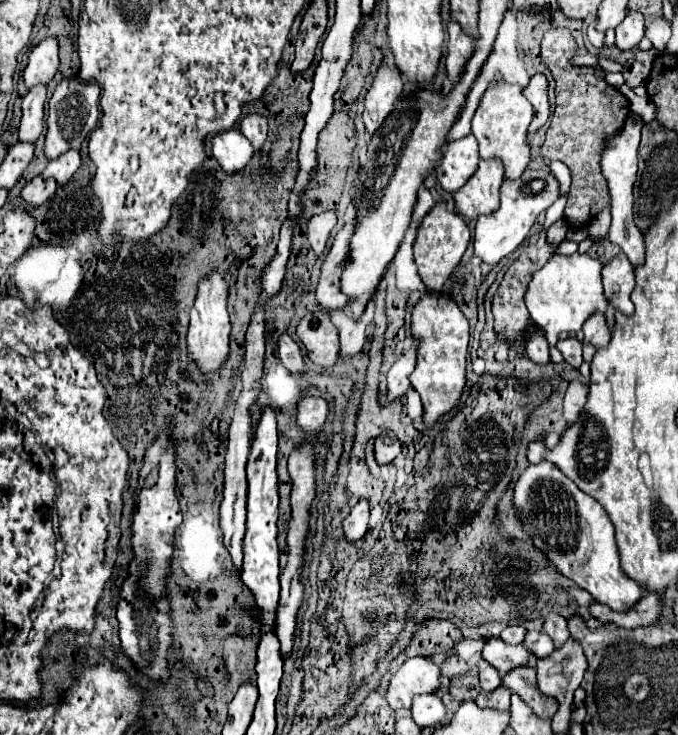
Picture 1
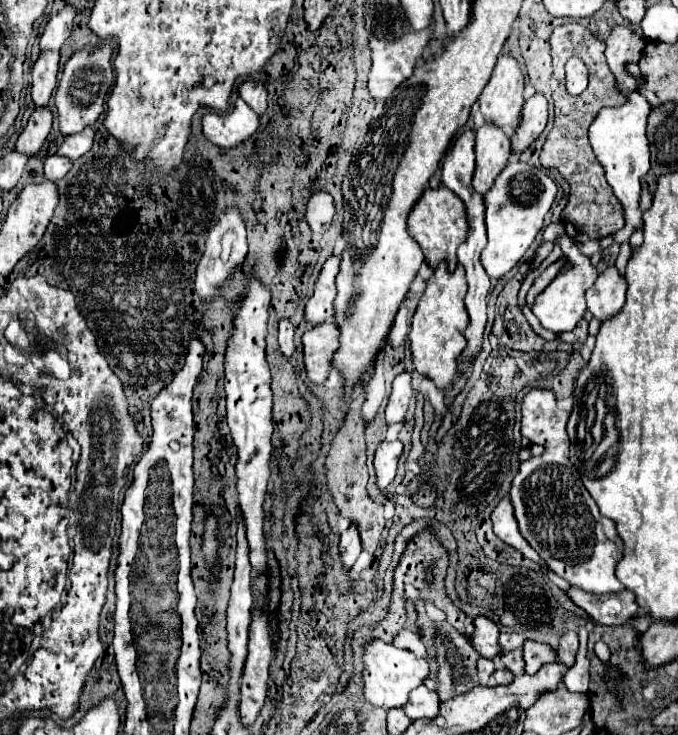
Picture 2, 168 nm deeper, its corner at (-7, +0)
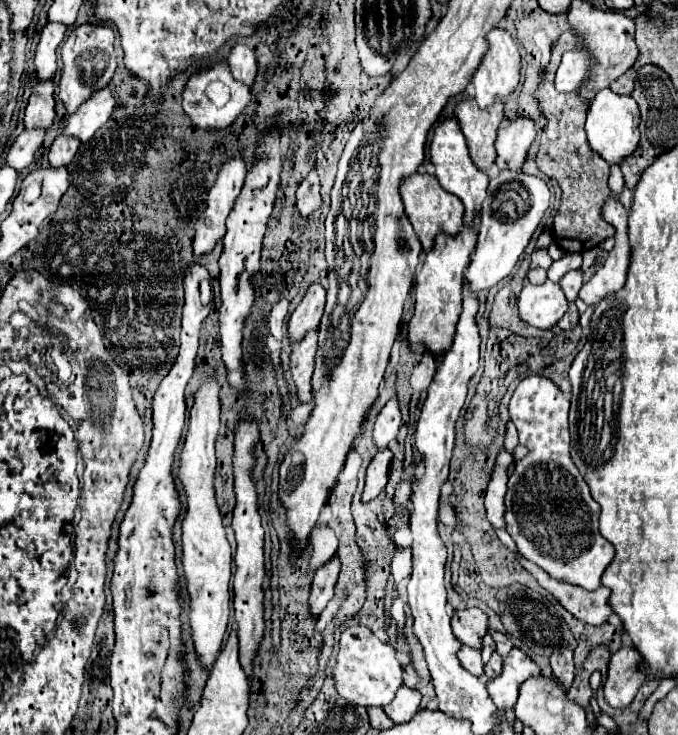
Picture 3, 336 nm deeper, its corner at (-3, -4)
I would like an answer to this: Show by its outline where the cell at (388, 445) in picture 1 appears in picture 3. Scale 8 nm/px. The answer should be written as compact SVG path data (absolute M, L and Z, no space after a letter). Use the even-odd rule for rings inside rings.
M381 449L373 461L367 467L367 477L365 477L365 491L363 491L363 501L375 499L387 485L389 479L389 465L391 465L393 453L389 449Z

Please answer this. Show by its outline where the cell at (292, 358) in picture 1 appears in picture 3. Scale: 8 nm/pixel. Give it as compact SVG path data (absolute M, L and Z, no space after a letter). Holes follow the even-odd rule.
M279 301L279 303L273 307L271 315L269 315L267 327L269 327L269 333L271 333L277 341L283 339L283 325L285 325L287 309L289 309L289 301Z

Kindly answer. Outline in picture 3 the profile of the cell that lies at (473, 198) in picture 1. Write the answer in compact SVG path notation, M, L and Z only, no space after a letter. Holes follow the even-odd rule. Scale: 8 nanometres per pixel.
M465 99L457 105L455 117L467 139L471 161L477 169L489 171L495 163L495 139L503 119L503 105L495 103L487 109L479 109L473 99Z

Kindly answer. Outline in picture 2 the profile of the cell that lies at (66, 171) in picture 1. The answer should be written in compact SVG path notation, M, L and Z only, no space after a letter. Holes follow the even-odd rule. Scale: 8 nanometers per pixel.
M85 127L85 131L79 131L77 135L65 135L65 141L57 153L67 155L69 159L77 159L91 149L93 139L95 139L95 127Z

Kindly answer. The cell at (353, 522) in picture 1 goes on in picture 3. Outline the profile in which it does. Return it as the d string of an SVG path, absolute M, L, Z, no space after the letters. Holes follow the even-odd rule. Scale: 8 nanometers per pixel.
M335 555L327 563L323 563L321 569L317 571L317 575L313 579L311 599L309 599L309 605L311 605L311 613L313 615L319 615L325 609L327 601L333 597L335 585L337 585L337 577L339 577L339 569L341 569L341 561Z

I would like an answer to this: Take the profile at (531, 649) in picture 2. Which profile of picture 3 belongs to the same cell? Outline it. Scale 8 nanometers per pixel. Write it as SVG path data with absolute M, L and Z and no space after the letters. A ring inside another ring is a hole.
M513 647L511 653L503 661L503 673L491 681L487 681L489 695L497 707L513 707L519 695L519 687L529 677L539 677L539 665L527 657L521 649Z

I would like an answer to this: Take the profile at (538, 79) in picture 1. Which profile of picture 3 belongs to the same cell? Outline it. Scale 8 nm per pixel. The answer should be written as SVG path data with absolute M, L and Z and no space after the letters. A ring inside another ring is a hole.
M513 117L507 127L499 129L497 135L497 161L499 169L519 169L527 157L529 147L535 141L535 123L531 117Z

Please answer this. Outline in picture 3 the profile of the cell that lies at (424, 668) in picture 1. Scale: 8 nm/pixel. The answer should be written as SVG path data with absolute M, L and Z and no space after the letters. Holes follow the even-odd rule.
M353 625L341 633L341 645L333 677L339 695L347 701L363 707L387 707L403 685L403 673L405 669L403 663L397 659L397 651L391 645L381 643L371 633L371 629L363 625Z

